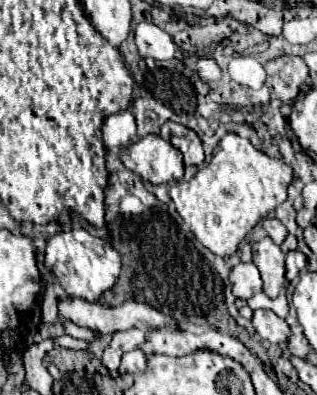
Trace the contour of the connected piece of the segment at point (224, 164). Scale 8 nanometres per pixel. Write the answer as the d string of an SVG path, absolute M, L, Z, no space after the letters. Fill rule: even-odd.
M226 133L220 145L222 149L190 181L176 181L170 187L170 197L172 197L176 211L184 219L184 223L190 227L196 239L204 245L202 251L198 252L210 265L214 266L223 280L224 298L230 315L238 325L254 335L255 329L251 321L239 316L235 305L236 298L232 293L232 285L229 281L230 268L223 258L232 257L240 241L252 231L252 227L260 219L264 219L270 211L274 211L280 203L286 201L288 197L286 191L294 179L294 171L282 159L268 157L266 153L256 149L248 139L236 133Z

